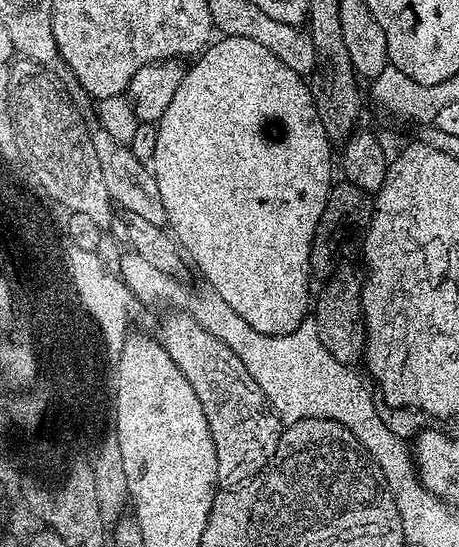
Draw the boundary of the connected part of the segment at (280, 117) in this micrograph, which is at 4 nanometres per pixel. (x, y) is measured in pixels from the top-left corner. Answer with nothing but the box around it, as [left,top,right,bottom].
[150,36,334,334]

